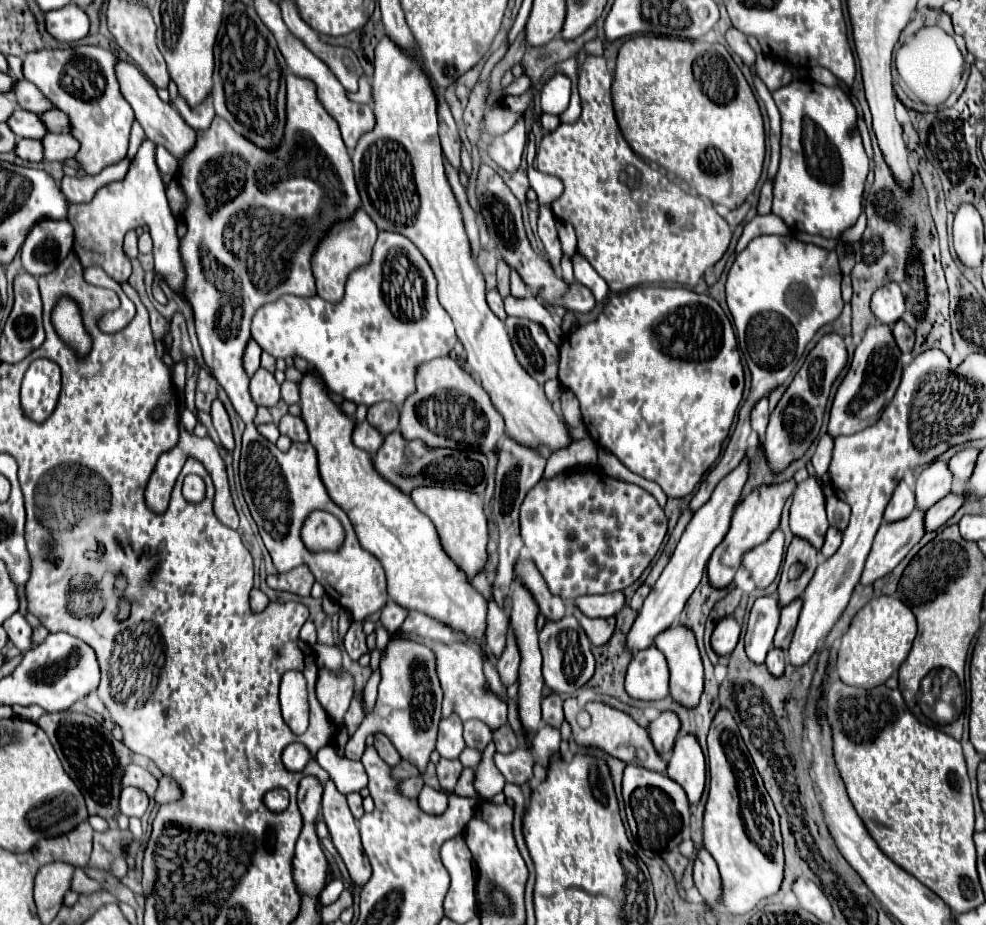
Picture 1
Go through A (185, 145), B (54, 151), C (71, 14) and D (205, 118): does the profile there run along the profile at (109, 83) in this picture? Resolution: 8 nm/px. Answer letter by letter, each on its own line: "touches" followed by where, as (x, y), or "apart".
A: touches (122, 92)
B: touches (78, 142)
C: touches (72, 44)
D: apart

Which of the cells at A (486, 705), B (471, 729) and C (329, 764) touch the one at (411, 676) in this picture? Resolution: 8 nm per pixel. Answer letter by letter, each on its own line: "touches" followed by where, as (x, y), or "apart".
A: touches (438, 678)
B: apart
C: touches (351, 758)

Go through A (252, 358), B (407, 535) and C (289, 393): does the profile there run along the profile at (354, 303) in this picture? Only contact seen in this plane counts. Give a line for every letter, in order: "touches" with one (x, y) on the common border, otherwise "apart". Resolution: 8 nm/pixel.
A: touches (257, 342)
B: touches (322, 378)
C: apart

